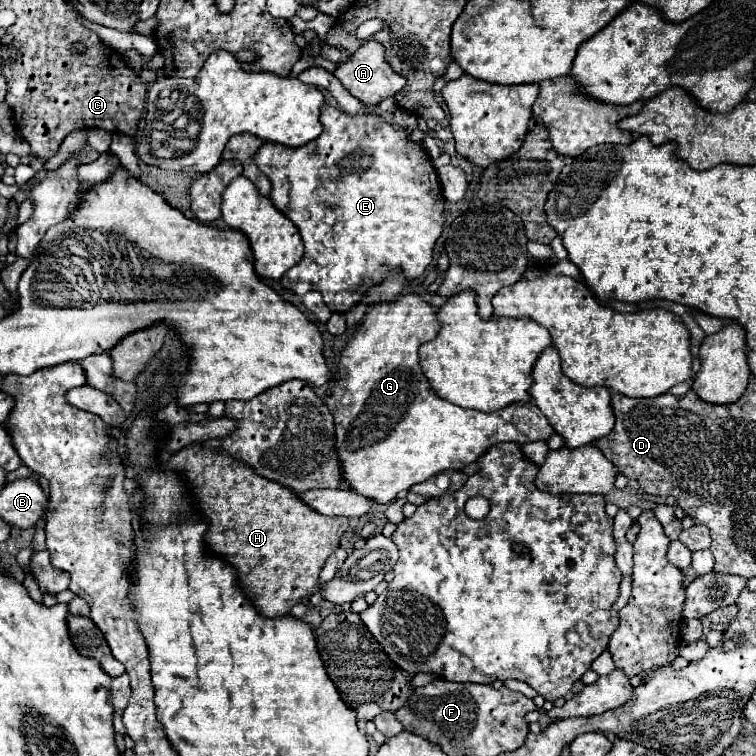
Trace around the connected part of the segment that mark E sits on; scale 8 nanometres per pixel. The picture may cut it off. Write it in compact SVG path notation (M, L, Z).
M324 103L324 105L320 107L320 123L322 123L324 131L322 131L322 135L320 135L318 139L314 139L312 143L308 143L308 145L304 145L304 147L298 147L298 149L290 149L290 147L284 149L284 147L280 147L280 145L264 143L264 145L260 147L260 151L256 153L254 161L256 161L258 169L260 169L260 171L270 179L270 183L272 183L270 199L272 199L274 207L276 207L278 211L282 211L282 213L298 227L298 231L300 231L300 235L302 235L302 241L304 241L304 247L306 247L304 257L280 279L280 283L282 283L286 289L294 291L296 295L306 295L308 291L320 291L322 297L324 297L324 303L328 305L328 309L330 309L332 313L346 313L350 307L354 307L354 305L366 295L366 291L368 291L370 287L380 285L380 283L386 279L386 275L388 275L390 271L402 271L408 281L418 279L418 277L424 273L424 269L426 269L426 267L430 265L430 261L432 261L434 243L436 243L436 239L440 237L442 227L444 227L444 221L446 221L446 219L444 219L444 203L446 203L446 199L442 197L442 189L440 189L440 181L438 181L436 169L434 169L434 165L432 165L430 155L428 155L426 149L422 147L422 143L420 143L420 141L416 141L416 143L410 141L406 131L396 129L392 123L384 121L384 117L380 117L380 115L376 115L376 113L348 115L348 113L344 113L342 109L336 109L336 107Z

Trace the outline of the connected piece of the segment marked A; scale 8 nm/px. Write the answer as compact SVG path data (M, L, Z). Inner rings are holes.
M372 39L366 41L356 53L352 53L344 63L338 63L334 77L338 77L340 83L350 91L350 95L354 95L366 107L374 107L380 101L396 95L406 83L406 79L402 75L396 75L392 71L392 67L388 67L388 63L384 63L384 47L380 47L380 43L372 41Z

